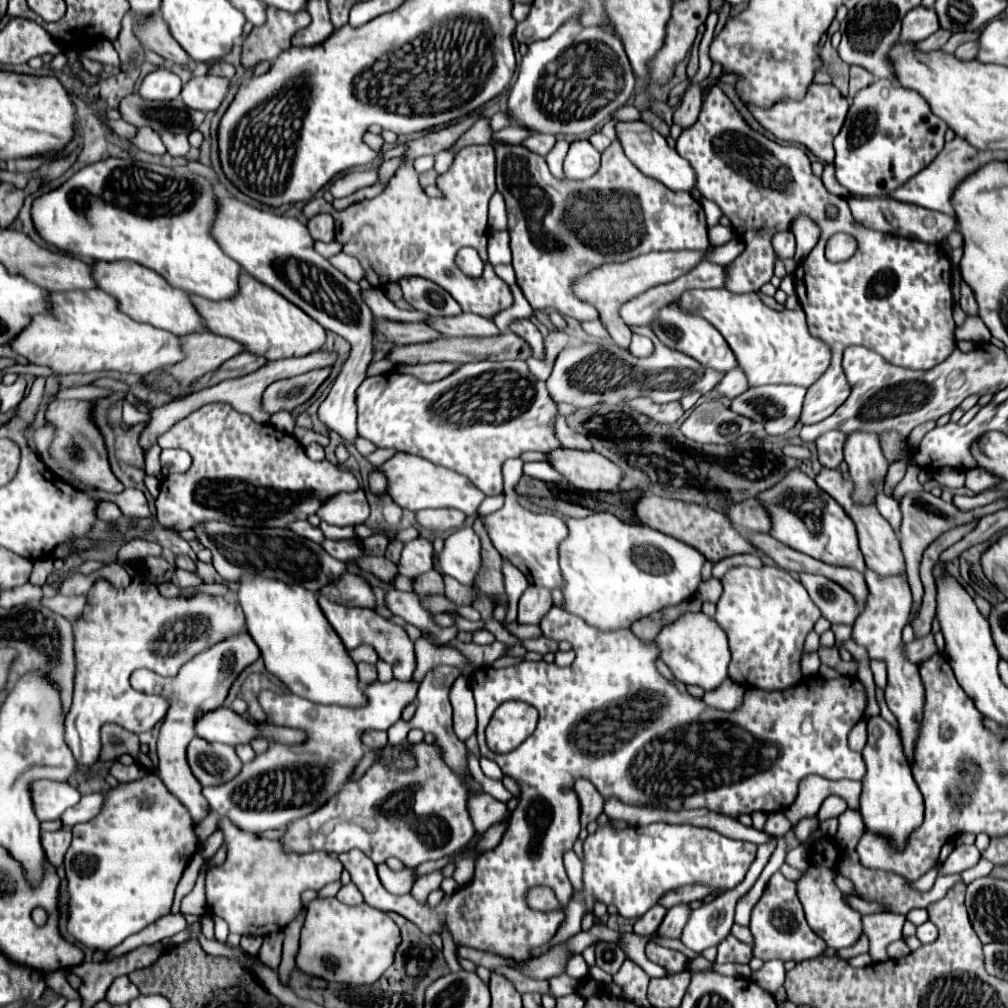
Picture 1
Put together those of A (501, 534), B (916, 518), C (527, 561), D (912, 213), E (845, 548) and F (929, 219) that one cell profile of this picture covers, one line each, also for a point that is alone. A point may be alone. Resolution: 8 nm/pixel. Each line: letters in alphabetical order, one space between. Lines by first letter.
A C
B
D F
E

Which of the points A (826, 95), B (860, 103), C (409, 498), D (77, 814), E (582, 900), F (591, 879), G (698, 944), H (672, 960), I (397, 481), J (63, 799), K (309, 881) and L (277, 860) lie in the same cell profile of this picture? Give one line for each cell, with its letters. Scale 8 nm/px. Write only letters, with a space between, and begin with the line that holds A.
A
B
C I
D
E F
G
H
J
K L

